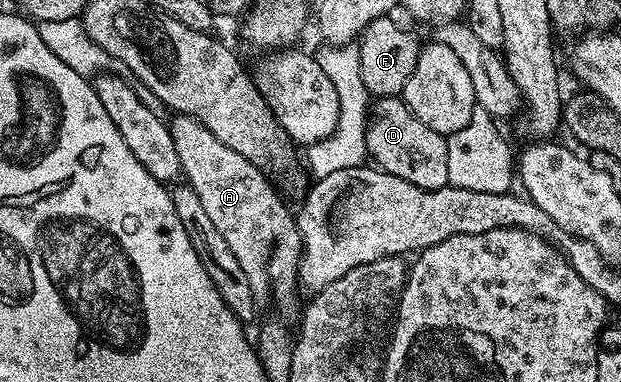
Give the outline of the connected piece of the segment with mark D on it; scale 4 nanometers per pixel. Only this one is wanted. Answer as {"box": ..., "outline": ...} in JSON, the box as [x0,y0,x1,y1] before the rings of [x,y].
{"box":[366,96,450,189],"outline":[[[401,96],[379,97],[373,102],[372,108],[369,110],[369,121],[366,124],[366,151],[369,160],[377,168],[382,169],[385,173],[396,175],[400,179],[408,179],[408,183],[421,189],[443,189],[444,186],[450,184],[446,137],[432,131],[424,123],[420,123],[420,119],[416,119],[416,115],[412,115],[412,111]]]}

